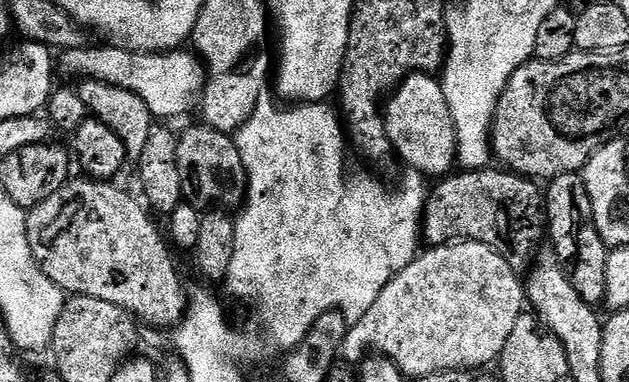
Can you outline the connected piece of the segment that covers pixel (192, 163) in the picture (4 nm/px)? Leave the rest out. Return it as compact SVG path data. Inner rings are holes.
M197 123L177 136L176 150L178 176L182 178L182 195L187 204L197 207L243 206L248 195L248 172L235 140L229 134Z

